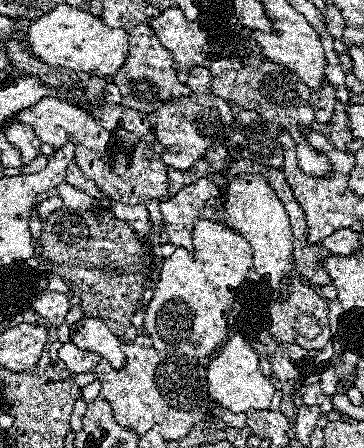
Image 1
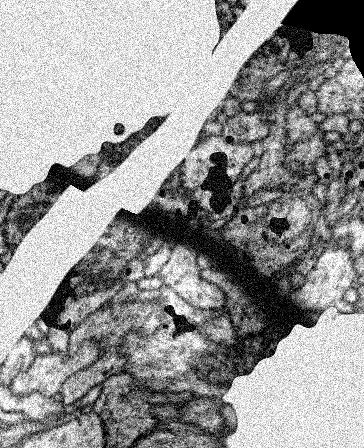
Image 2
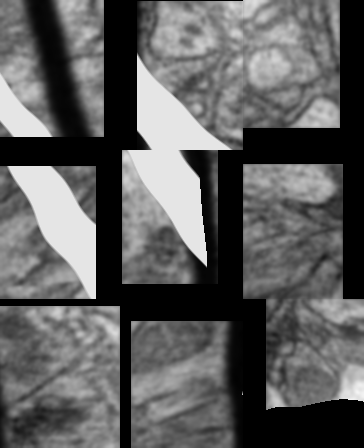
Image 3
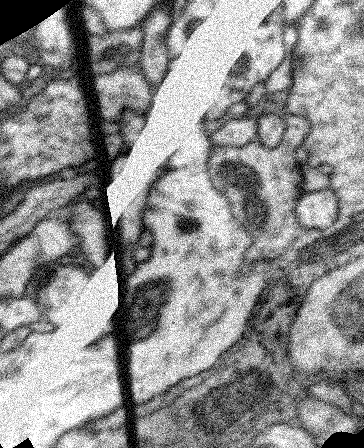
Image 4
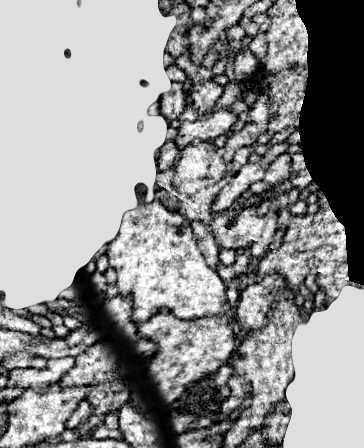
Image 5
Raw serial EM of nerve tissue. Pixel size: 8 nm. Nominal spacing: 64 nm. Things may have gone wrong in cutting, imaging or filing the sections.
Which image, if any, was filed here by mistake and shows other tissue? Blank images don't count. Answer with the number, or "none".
4

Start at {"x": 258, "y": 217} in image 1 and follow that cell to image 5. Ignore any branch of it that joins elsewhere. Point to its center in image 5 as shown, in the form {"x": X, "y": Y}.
{"x": 196, "y": 347}

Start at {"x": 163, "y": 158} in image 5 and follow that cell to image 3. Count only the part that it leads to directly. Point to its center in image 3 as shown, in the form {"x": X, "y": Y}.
{"x": 286, "y": 97}

